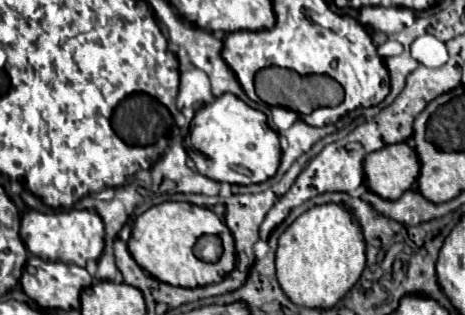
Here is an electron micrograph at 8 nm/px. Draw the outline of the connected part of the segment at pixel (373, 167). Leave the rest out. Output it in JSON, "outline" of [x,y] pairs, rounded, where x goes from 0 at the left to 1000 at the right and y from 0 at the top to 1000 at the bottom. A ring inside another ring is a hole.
{"outline":[[[875,454],[832,460],[828,473],[802,479],[802,486],[794,486],[785,498],[781,543],[785,543],[785,575],[789,575],[794,606],[802,606],[806,619],[815,619],[819,632],[854,638],[897,575],[897,556],[901,556],[901,505],[892,492],[892,473],[880,467]]]}

